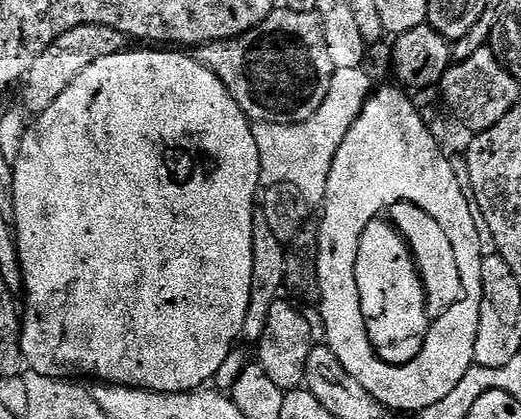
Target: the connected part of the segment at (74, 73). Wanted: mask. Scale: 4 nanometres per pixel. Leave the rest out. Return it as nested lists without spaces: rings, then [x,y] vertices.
[[[81,24],[77,28],[69,28],[69,32],[57,36],[57,40],[53,40],[53,44],[49,44],[49,48],[45,48],[41,56],[37,56],[37,60],[33,60],[33,64],[23,75],[22,109],[31,116],[43,114],[45,108],[49,108],[49,104],[53,104],[53,100],[57,100],[57,96],[61,96],[61,92],[65,92],[65,88],[69,88],[69,84],[73,84],[73,80],[77,80],[77,76],[85,72],[85,68],[89,68],[89,64],[105,60],[105,56],[120,54],[128,46],[126,34],[105,24]]]

